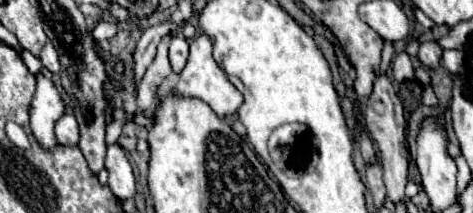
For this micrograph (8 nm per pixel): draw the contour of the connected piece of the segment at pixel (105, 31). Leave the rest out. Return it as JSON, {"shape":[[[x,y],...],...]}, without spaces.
{"shape":[[[101,21],[101,23],[93,29],[93,39],[95,39],[95,41],[101,41],[101,39],[107,39],[107,37],[113,37],[115,33],[117,33],[117,25],[107,23],[107,21]]]}

